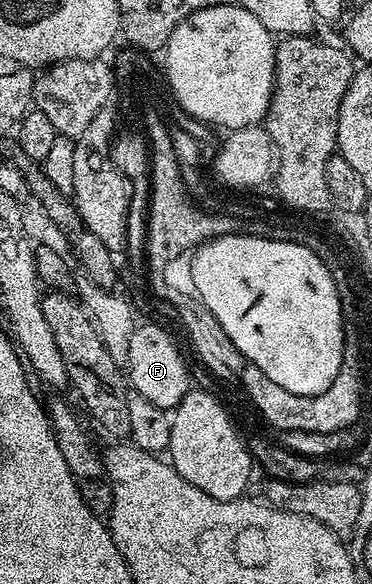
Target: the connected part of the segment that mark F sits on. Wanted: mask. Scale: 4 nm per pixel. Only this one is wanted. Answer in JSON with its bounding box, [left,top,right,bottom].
[125,322,192,410]

